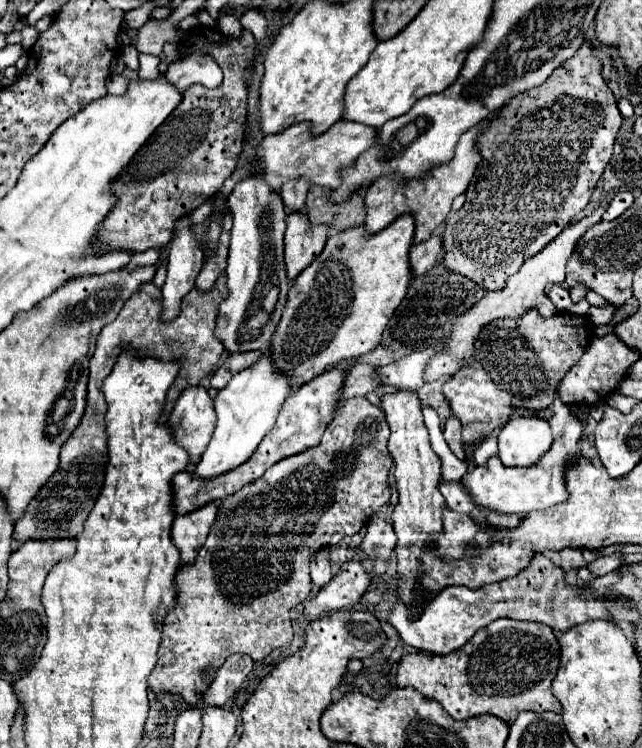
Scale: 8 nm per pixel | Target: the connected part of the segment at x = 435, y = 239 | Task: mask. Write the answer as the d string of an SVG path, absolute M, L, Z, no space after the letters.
M433 235L433 237L427 239L425 243L413 245L411 251L409 251L411 275L413 275L413 277L425 275L425 273L437 263L439 251L441 251L441 239L439 239L439 235Z

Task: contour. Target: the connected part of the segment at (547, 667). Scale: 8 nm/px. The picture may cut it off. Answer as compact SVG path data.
M497 619L479 629L465 647L449 655L419 651L401 657L397 685L413 687L423 697L439 701L457 721L489 713L511 725L521 711L561 713L561 703L551 691L557 669L559 643L547 625Z

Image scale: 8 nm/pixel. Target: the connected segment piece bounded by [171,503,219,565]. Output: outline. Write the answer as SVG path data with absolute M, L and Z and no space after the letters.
M209 503L189 515L181 515L173 521L171 527L171 539L175 547L179 549L181 565L193 563L197 557L197 551L205 545L205 539L209 535L209 529L217 517L219 503Z

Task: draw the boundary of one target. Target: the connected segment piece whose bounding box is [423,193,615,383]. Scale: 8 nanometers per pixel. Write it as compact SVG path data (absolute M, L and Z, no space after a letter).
M611 193L611 195L607 197L607 201L601 203L601 207L593 211L591 217L585 217L585 219L581 219L579 223L571 223L571 225L565 227L563 233L561 233L557 239L553 239L553 243L549 243L541 253L537 253L535 257L527 259L527 261L523 263L523 267L521 267L515 275L509 277L509 281L507 281L507 285L505 285L503 291L489 291L471 311L467 311L465 315L461 315L461 317L455 321L455 325L451 327L449 337L445 339L445 351L441 351L439 355L435 355L435 357L431 359L431 363L425 367L423 381L425 381L425 383L433 383L433 381L443 379L443 377L453 377L461 367L465 367L465 363L467 363L469 359L473 359L473 343L475 343L479 331L481 331L485 325L493 323L495 319L517 319L517 317L525 315L529 309L537 309L543 317L553 317L553 315L557 313L557 309L555 309L555 305L551 303L551 299L545 295L545 287L547 287L549 283L559 285L559 283L565 281L565 261L571 257L577 239L585 233L585 229L589 229L591 225L595 225L597 221L601 221L601 215L603 215L605 207L609 205L609 201L613 199L613 195L615 195L615 193Z

